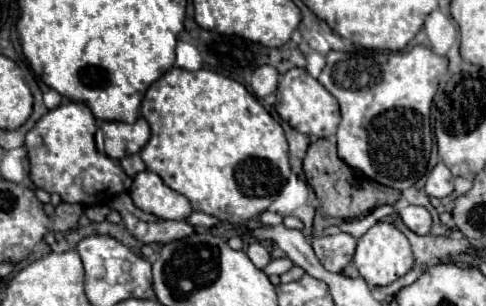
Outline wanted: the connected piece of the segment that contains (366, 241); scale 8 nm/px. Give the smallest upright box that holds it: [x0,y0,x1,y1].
[353,223,413,287]

